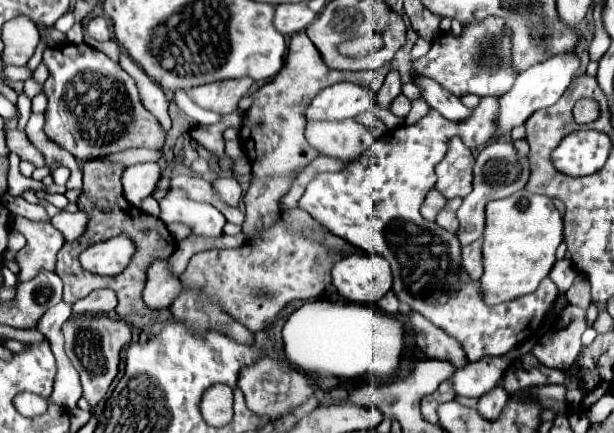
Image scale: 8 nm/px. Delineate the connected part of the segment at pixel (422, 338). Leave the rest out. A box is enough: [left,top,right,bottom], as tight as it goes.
[408,312,466,366]

